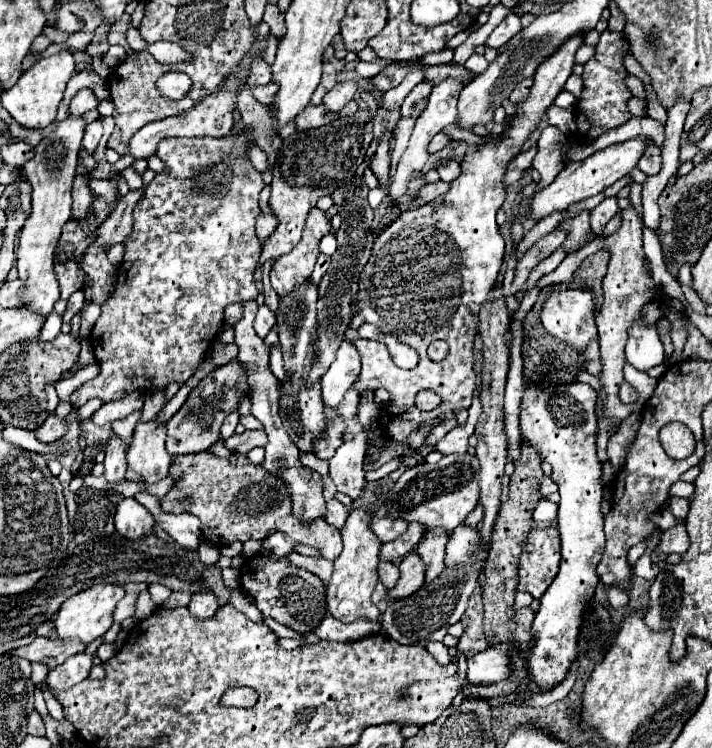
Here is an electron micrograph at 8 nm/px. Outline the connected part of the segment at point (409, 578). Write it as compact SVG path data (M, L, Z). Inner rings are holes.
M409 554L401 560L399 564L399 584L395 588L391 588L387 592L385 600L401 600L405 596L411 596L413 592L417 592L423 586L423 578L425 578L425 566L421 562L421 558L417 554Z

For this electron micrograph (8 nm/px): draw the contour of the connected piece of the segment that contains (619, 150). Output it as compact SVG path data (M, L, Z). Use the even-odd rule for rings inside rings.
M639 136L635 140L627 140L627 142L621 142L621 144L607 146L605 150L599 150L599 152L591 154L589 158L585 158L581 162L565 164L565 168L557 174L557 178L549 186L537 190L533 194L533 198L527 204L521 206L523 216L531 218L531 220L541 220L541 218L545 218L545 216L549 216L553 212L565 212L575 202L581 202L581 200L585 200L589 196L599 194L603 188L607 188L613 182L617 182L619 178L627 176L631 172L631 168L637 166L639 156L643 154L643 140L647 140L647 138Z

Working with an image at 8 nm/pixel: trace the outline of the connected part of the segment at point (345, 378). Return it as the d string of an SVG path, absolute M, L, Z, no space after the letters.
M343 340L337 358L333 360L331 368L321 378L321 396L323 406L327 410L335 410L339 402L343 400L345 392L353 386L361 372L361 360L357 350L349 344L349 340Z

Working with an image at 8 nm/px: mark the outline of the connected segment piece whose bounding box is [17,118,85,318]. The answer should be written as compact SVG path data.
M83 118L63 120L45 140L39 142L35 156L23 164L23 174L33 186L33 210L19 232L17 270L19 280L23 282L23 288L19 290L19 308L31 308L31 312L39 312L39 316L45 318L53 310L53 304L59 300L59 286L53 272L53 254L61 236L61 228L71 216L71 184L75 178L77 152L81 148L83 132Z

